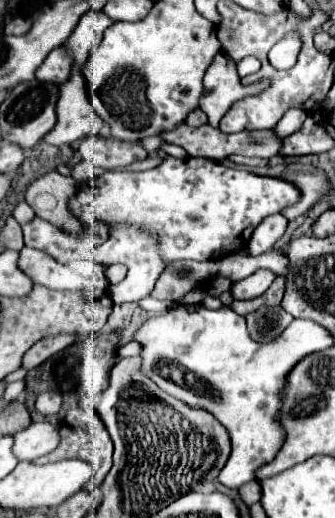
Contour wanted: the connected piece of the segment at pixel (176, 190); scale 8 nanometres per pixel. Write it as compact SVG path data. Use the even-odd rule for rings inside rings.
M167 156L163 164L157 168L145 170L145 172L121 172L121 170L111 170L99 176L91 186L79 188L77 196L69 202L69 208L73 210L75 216L89 224L97 224L101 220L105 222L117 222L117 224L129 224L131 228L115 228L109 236L109 240L97 248L91 250L91 254L85 254L85 246L81 238L73 238L65 234L63 230L57 230L49 222L41 218L33 218L31 222L23 224L23 234L25 234L25 246L43 250L51 254L57 262L69 262L69 260L93 260L97 264L115 264L121 262L129 268L127 278L109 290L111 298L115 302L137 302L145 298L154 288L155 282L167 262L173 260L217 260L221 256L239 252L245 248L249 242L255 226L271 216L279 214L287 206L293 206L301 200L301 194L297 194L297 188L287 188L287 182L281 182L279 178L271 176L257 176L247 170L233 170L217 164L215 160L207 158L185 158L177 160Z

